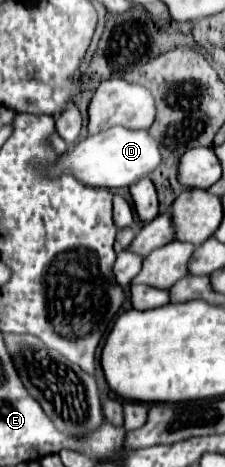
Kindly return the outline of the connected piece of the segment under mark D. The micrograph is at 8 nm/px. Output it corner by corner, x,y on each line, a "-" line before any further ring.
116,126
112,130
100,132
96,136
88,136
82,140
74,150
70,150
66,156
58,158
58,164
48,170
48,174
56,176
64,170
68,170
76,180
94,186
94,188
122,188
132,186
140,178
148,176
152,170
156,170
162,164
160,144
148,130
130,130
124,126

